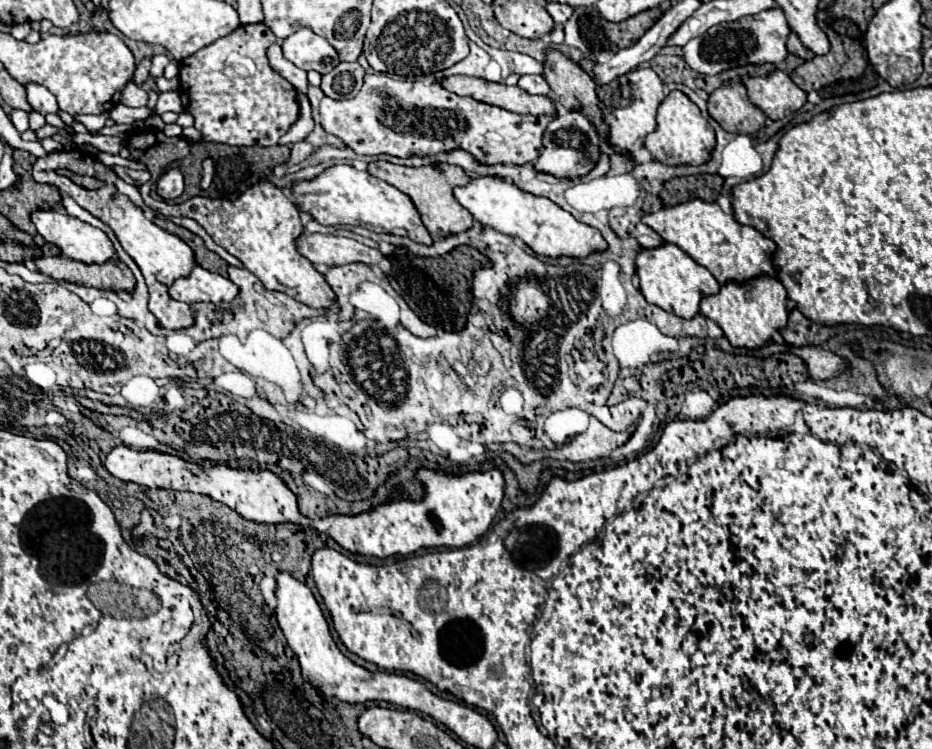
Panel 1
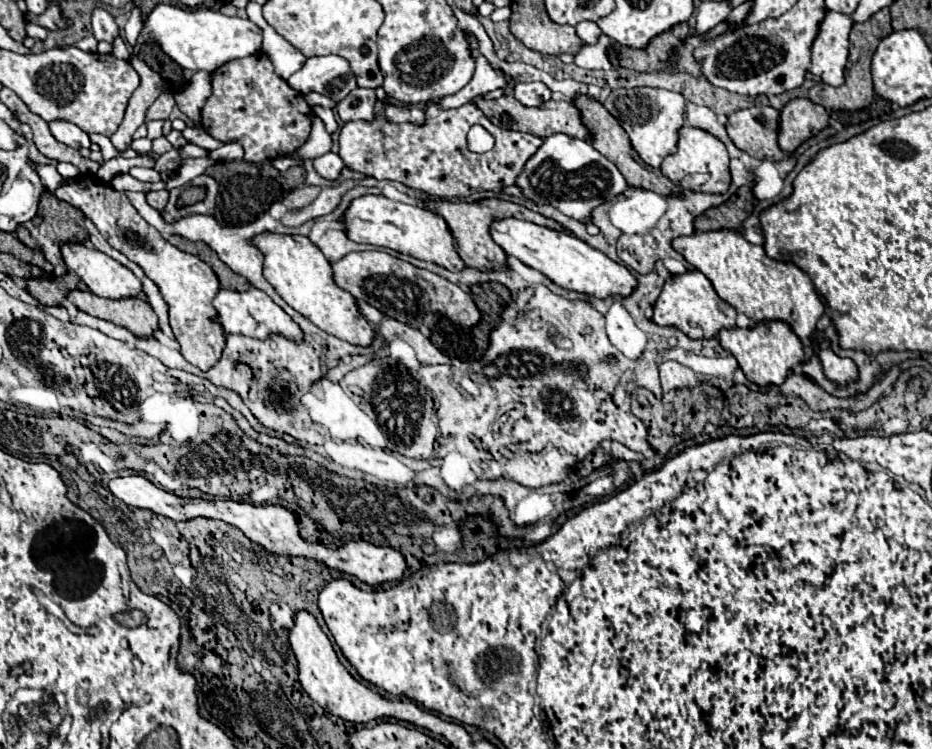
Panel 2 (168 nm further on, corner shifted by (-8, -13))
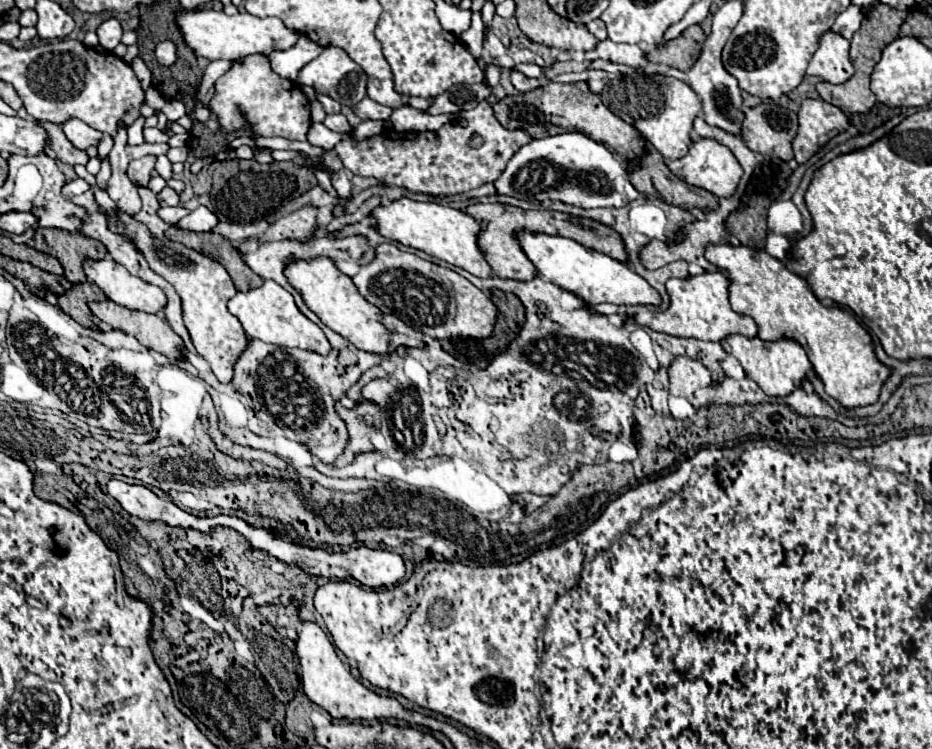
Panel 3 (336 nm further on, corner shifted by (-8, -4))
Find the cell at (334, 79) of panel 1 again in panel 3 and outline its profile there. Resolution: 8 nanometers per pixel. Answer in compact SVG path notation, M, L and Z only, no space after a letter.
M365 97L359 105L355 105L355 115L359 115L363 121L367 119L381 119L381 121L387 121L391 117L391 109L389 107L383 107L379 103L375 103L373 99Z

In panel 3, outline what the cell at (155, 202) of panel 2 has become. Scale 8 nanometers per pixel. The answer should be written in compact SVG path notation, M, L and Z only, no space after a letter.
M165 187L165 189L157 195L157 199L159 199L159 205L161 205L161 207L177 207L177 205L179 205L179 195L177 195L171 187Z

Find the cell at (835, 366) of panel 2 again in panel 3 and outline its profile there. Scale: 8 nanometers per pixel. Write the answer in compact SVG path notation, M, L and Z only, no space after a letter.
M711 245L705 251L705 259L727 273L731 281L731 307L757 323L759 339L797 341L807 351L827 395L837 399L845 409L877 403L881 387L893 373L893 367L877 359L871 335L851 313L823 307L805 279L791 273L779 259L769 257L765 251L743 245Z

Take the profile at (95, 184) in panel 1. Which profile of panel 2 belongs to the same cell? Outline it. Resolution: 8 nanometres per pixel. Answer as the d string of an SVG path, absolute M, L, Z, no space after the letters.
M45 190L41 194L41 202L39 202L39 212L33 220L29 222L23 222L17 226L17 238L29 246L29 248L37 248L43 252L43 256L53 264L53 274L55 276L61 276L67 272L67 266L61 258L61 252L59 252L59 244L61 242L83 242L87 240L87 232L83 228L83 222L85 222L85 216L83 212L79 212L79 208L67 204L65 200L59 200L55 198L49 190Z

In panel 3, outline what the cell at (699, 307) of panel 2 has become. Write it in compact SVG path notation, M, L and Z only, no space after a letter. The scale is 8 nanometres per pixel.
M703 273L687 279L669 279L667 293L671 297L671 307L667 311L657 311L657 313L641 311L641 315L635 315L635 323L681 339L723 341L727 335L735 335L735 333L745 335L749 339L757 337L755 321L731 309L727 291L729 291L729 283L723 273Z

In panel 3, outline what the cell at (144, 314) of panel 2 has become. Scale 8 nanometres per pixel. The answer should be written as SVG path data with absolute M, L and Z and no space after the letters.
M113 301L103 303L91 303L93 315L103 321L105 325L119 329L127 335L133 335L141 345L163 353L169 359L179 361L183 351L181 337L163 321L161 315L141 313L141 311L129 311L125 307L119 307Z

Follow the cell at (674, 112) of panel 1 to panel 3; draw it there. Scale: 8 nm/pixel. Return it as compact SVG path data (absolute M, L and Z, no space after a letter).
M711 139L695 141L685 157L681 157L677 161L667 161L667 167L671 169L671 173L675 177L685 181L687 185L701 187L701 189L713 193L715 197L731 197L743 175L743 169L739 165L739 161L735 159L735 155L727 147L723 147L721 143L711 141Z

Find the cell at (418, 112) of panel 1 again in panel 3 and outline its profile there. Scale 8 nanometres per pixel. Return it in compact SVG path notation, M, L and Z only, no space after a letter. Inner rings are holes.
M487 101L459 115L467 119L467 127L449 123L439 131L425 133L399 133L395 129L385 129L365 141L343 139L335 145L335 153L347 171L361 177L373 177L383 185L403 187L407 191L419 191L433 197L461 195L481 187L483 183L493 183L503 173L511 155L527 145L531 137L525 131L507 131L501 127ZM473 135L483 139L483 145L477 149L469 145Z

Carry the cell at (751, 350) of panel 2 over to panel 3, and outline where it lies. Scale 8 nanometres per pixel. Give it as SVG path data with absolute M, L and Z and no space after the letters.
M729 335L725 339L725 343L733 349L731 353L743 365L747 377L751 377L771 397L785 397L789 393L793 393L813 373L807 353L803 351L803 347L799 343L795 343L791 339L767 343L767 341L761 341L759 337L747 339L743 335Z

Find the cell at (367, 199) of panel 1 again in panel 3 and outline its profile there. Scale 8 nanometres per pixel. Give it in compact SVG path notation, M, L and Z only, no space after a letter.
M407 197L393 201L389 207L377 207L373 211L373 215L377 217L377 229L383 237L399 241L407 247L425 251L431 257L443 259L449 265L461 267L477 277L491 277L493 271L489 267L489 263L485 261L485 255L479 247L479 223L457 209L451 207L443 207L439 203L419 203L419 201L411 201Z

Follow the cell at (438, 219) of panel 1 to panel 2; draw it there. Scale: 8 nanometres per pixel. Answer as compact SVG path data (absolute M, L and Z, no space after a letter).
M429 198L425 202L425 208L431 210L431 212L435 212L435 214L439 214L439 216L443 216L443 220L447 220L447 226L451 228L451 234L453 234L453 240L455 240L455 250L459 252L461 260L467 266L473 266L473 268L479 268L479 270L489 270L489 268L497 270L497 268L501 268L501 266L507 264L505 252L493 242L493 238L489 234L489 226L497 218L515 216L515 218L523 218L523 220L529 220L529 222L535 222L535 224L541 224L541 226L547 226L547 228L563 230L555 220L549 220L549 218L545 218L545 216L533 212L533 210L527 210L521 204L499 200L499 198L483 198L483 200L477 200L477 202Z

